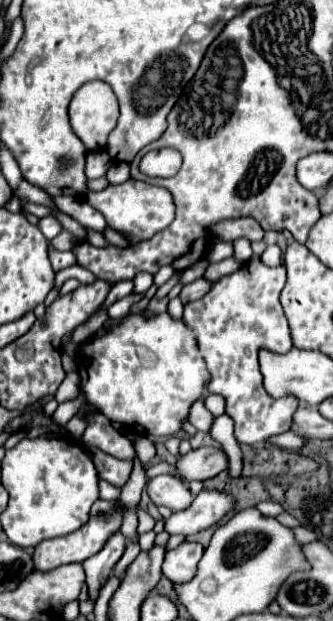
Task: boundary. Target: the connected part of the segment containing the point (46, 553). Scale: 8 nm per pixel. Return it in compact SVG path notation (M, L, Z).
M110 500L94 502L92 512L90 512L90 520L78 532L72 532L72 534L66 534L66 536L58 536L58 538L52 538L52 540L42 540L36 546L36 552L34 552L36 570L48 572L48 570L52 570L56 566L62 566L62 564L84 562L86 558L90 558L98 550L102 550L102 546L108 542L108 538L120 530L122 520L124 520L124 514L122 514L122 510L120 510L120 506L116 502L110 502Z

